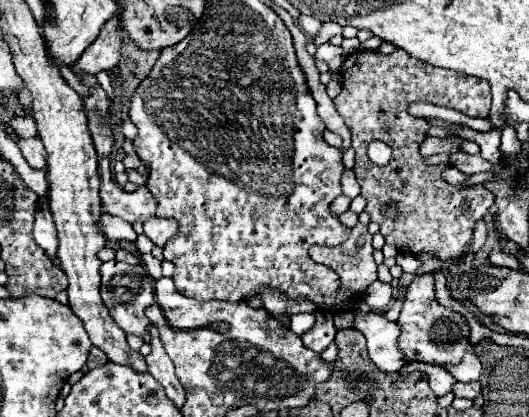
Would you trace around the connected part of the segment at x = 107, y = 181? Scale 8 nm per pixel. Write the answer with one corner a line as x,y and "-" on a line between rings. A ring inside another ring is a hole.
103,157
97,169
101,177
101,187
99,187
99,199
101,207
105,213
121,217
129,223
133,221
147,221
149,217
155,215
155,197
149,193
147,187
139,187
135,193
127,193
119,189
119,185
113,181
111,171
109,171
109,157

